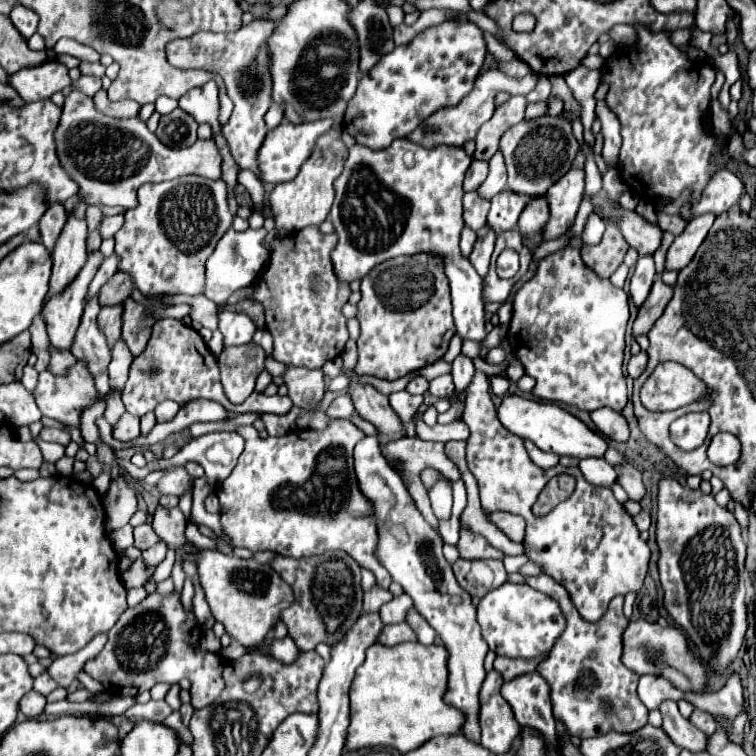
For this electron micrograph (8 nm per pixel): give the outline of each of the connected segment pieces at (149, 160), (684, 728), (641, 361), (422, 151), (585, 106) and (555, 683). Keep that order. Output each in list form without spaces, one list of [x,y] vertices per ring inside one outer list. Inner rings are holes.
[[[71,89],[65,97],[61,121],[55,129],[55,147],[61,167],[79,185],[79,201],[95,207],[121,205],[133,209],[137,205],[137,189],[145,183],[171,181],[191,173],[207,179],[221,177],[221,155],[211,139],[197,141],[185,149],[171,149],[139,117],[115,119],[103,115],[95,109],[93,99],[79,89]]]
[[[663,701],[661,707],[659,707],[659,711],[663,715],[665,733],[669,735],[669,739],[677,747],[689,749],[693,753],[707,751],[707,735],[701,733],[697,727],[693,727],[687,719],[681,717],[675,701]]]
[[[639,353],[639,355],[633,355],[631,359],[629,359],[629,365],[627,365],[627,373],[633,377],[633,379],[637,379],[643,371],[645,371],[645,365],[647,365],[647,353]]]
[[[397,139],[391,147],[379,151],[359,143],[349,147],[343,173],[335,181],[335,203],[329,213],[339,237],[331,261],[337,281],[351,283],[363,279],[375,265],[399,255],[429,253],[441,257],[451,287],[457,333],[463,339],[483,341],[483,279],[459,251],[459,235],[465,225],[461,217],[461,185],[471,161],[463,147],[423,147],[409,139]],[[407,153],[413,153],[413,165],[407,165]]]
[[[579,65],[569,75],[565,75],[565,81],[567,81],[569,89],[573,91],[573,97],[577,99],[577,103],[581,107],[581,121],[583,121],[583,127],[585,127],[585,141],[593,151],[595,137],[593,137],[593,131],[591,131],[591,123],[595,119],[595,91],[601,85],[601,75],[597,75],[597,71],[591,71],[591,69]]]
[[[549,575],[527,577],[527,585],[549,595],[551,599],[557,599],[567,621],[565,631],[557,637],[551,649],[551,655],[541,663],[541,669],[537,669],[537,673],[551,687],[555,719],[561,721],[571,735],[581,739],[609,731],[635,733],[645,727],[649,711],[637,695],[639,675],[621,663],[621,635],[629,623],[629,619],[623,615],[623,597],[613,597],[607,613],[599,621],[591,623],[579,615],[565,587],[553,581]],[[581,679],[589,679],[589,685],[581,687]]]

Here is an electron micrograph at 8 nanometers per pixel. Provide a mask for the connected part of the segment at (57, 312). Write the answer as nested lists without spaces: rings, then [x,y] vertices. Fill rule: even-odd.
[[[99,251],[91,253],[87,257],[85,267],[81,269],[79,277],[57,297],[53,297],[45,307],[41,317],[47,323],[47,333],[51,339],[51,345],[59,351],[69,351],[73,345],[77,327],[81,323],[81,313],[83,313],[83,299],[89,287],[89,281],[97,273],[103,257]]]

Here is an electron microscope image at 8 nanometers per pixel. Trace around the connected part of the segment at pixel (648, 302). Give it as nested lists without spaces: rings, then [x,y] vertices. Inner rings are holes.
[[[659,277],[653,283],[653,289],[649,293],[649,297],[645,299],[645,303],[639,307],[639,315],[633,323],[633,337],[639,335],[647,335],[651,331],[651,327],[655,325],[655,321],[663,315],[669,299],[673,297],[673,289],[669,285],[665,285]]]

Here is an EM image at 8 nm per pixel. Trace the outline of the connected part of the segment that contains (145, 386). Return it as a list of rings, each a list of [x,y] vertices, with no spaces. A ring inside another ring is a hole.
[[[163,319],[153,325],[147,349],[139,357],[135,357],[131,363],[127,387],[123,389],[121,399],[129,413],[140,416],[153,411],[159,403],[163,403],[167,399],[171,399],[179,405],[187,405],[193,399],[209,399],[209,401],[217,401],[225,409],[237,413],[259,412],[283,415],[293,407],[289,397],[279,397],[279,395],[269,397],[269,395],[257,391],[253,391],[239,405],[229,403],[223,393],[221,381],[219,381],[217,361],[215,361],[213,353],[209,351],[207,343],[193,327],[189,327],[177,319]]]

